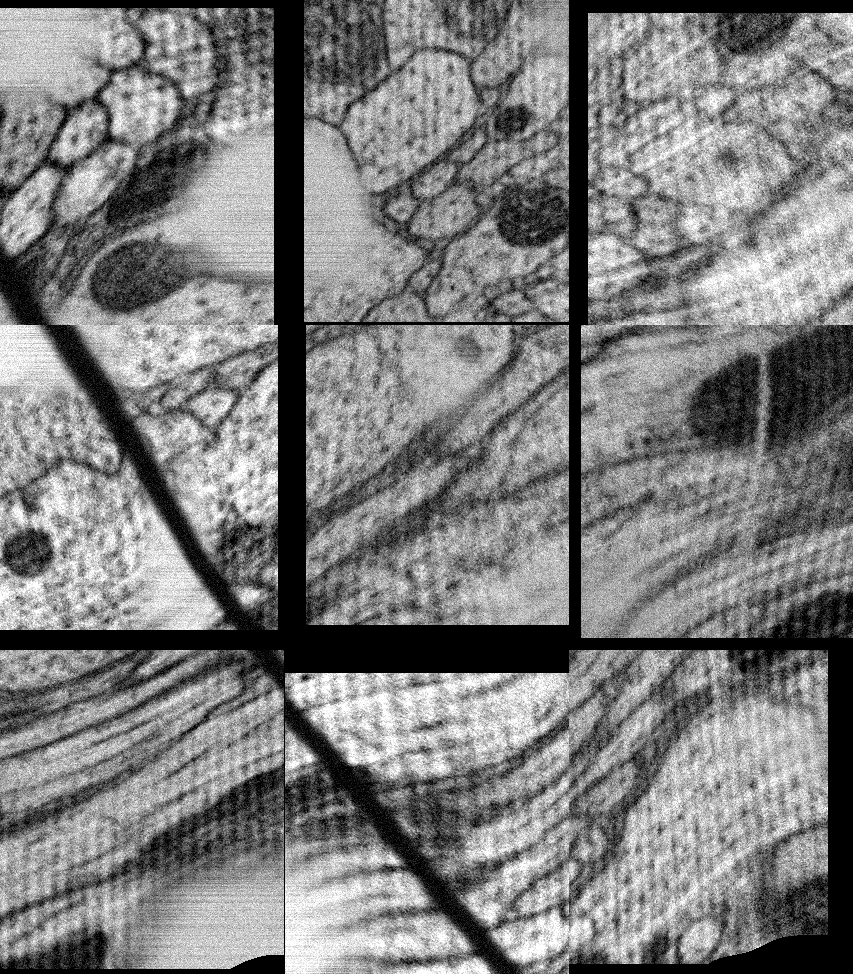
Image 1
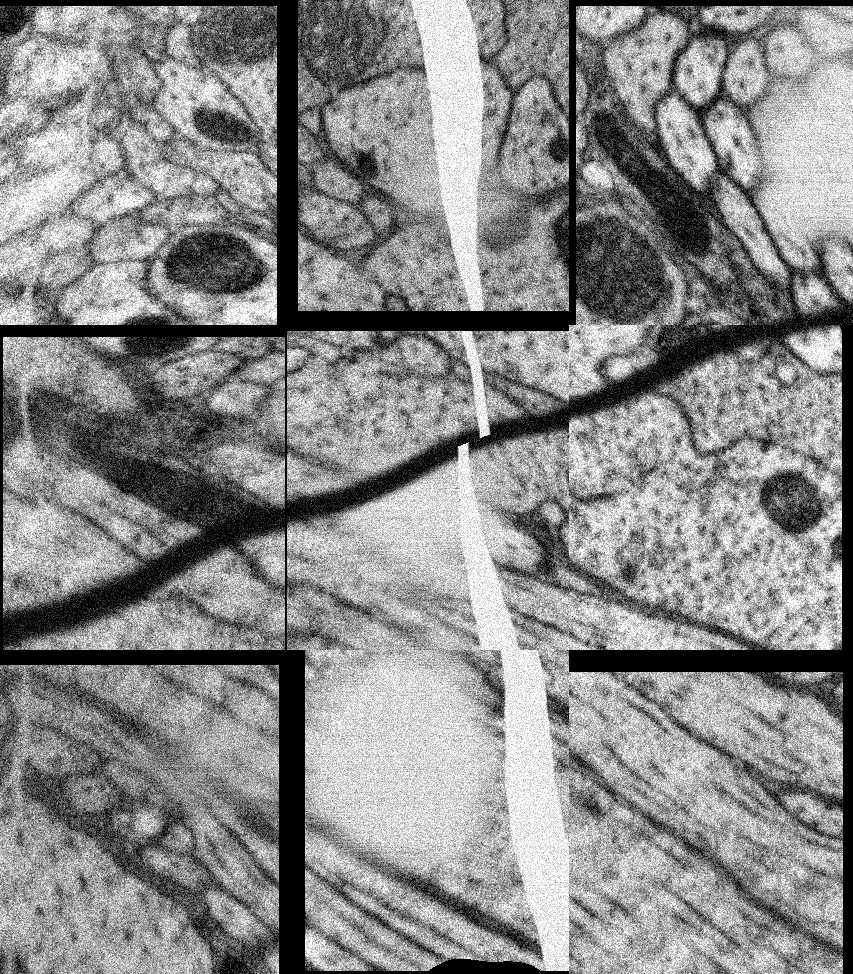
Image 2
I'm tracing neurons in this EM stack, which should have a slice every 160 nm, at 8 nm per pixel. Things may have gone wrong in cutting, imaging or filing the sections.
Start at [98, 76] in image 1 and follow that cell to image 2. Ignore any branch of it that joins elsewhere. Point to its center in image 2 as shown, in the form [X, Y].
[744, 77]

